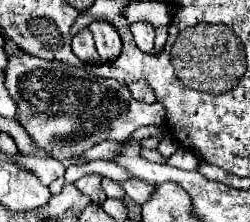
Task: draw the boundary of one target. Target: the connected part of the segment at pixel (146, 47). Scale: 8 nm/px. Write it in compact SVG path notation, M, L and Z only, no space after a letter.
M134 22L130 28L132 28L134 42L138 44L138 48L142 52L152 52L152 48L154 48L154 26L148 22Z

